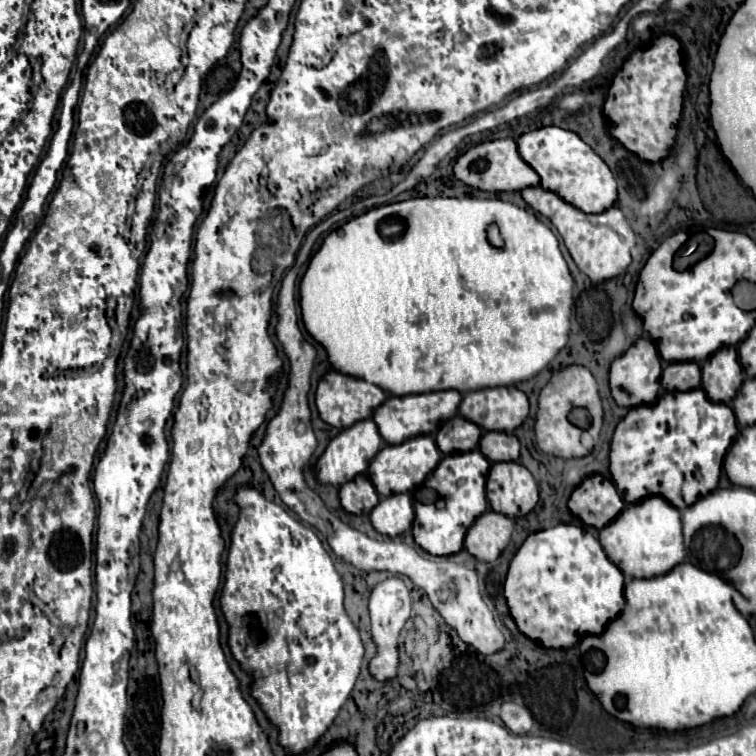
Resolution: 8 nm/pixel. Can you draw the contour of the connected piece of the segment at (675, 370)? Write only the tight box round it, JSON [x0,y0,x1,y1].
[661,363,701,391]

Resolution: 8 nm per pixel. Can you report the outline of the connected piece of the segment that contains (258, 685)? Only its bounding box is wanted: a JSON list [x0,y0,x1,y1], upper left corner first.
[221,485,363,755]

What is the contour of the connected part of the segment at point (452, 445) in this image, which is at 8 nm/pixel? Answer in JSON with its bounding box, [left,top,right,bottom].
[435,415,481,455]

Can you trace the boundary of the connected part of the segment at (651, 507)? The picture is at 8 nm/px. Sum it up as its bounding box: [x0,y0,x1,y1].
[599,497,685,577]

